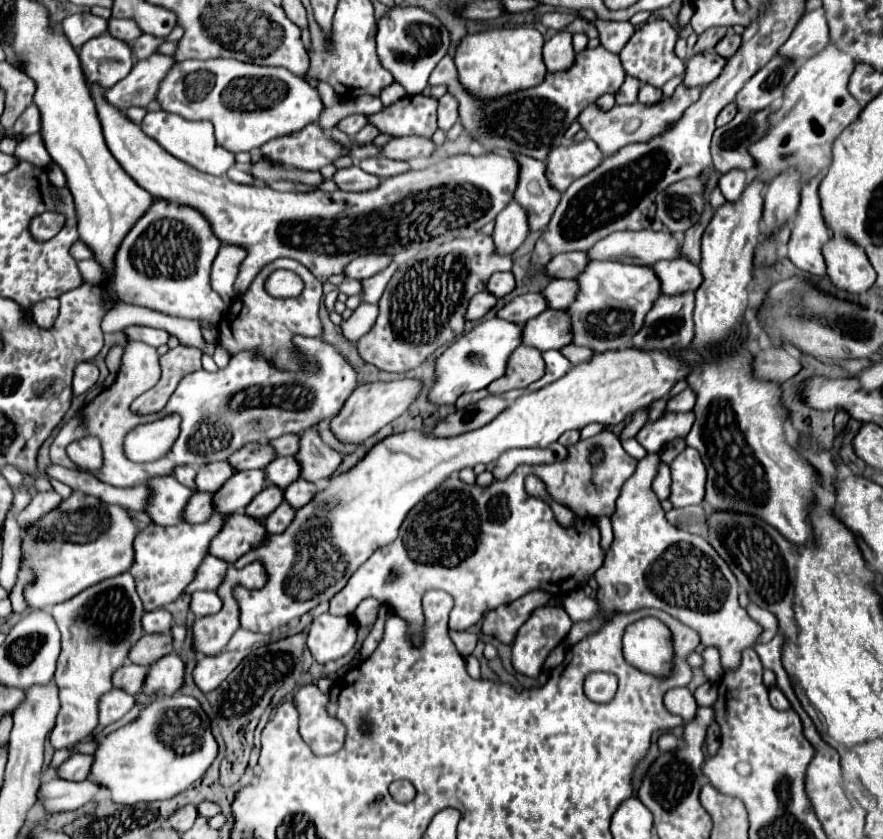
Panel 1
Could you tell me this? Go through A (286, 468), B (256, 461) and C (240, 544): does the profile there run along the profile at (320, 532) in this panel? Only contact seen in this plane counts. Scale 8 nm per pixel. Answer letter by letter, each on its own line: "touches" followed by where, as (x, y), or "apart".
A: apart
B: apart
C: touches (250, 549)

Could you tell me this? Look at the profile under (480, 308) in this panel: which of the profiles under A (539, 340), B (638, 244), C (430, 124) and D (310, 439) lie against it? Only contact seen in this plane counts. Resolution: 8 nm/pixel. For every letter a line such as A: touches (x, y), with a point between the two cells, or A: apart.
A: apart
B: apart
C: apart
D: apart

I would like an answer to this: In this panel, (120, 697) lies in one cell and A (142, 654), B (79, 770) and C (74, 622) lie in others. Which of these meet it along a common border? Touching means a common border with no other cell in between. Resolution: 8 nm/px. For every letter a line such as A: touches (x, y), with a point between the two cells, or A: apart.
A: apart
B: apart
C: touches (96, 705)

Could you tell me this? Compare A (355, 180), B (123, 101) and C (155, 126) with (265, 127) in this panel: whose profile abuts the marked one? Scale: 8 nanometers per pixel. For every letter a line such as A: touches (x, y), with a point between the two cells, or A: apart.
A: apart
B: touches (161, 80)
C: touches (201, 120)

